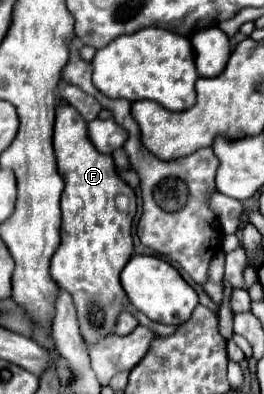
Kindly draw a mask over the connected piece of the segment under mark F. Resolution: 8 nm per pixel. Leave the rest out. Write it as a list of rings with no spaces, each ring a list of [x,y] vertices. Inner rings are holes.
[[[58,101],[56,107],[54,151],[66,187],[60,199],[60,245],[52,255],[50,273],[54,281],[72,295],[84,341],[98,341],[98,337],[112,333],[122,311],[124,291],[120,285],[120,271],[134,251],[130,227],[136,215],[136,195],[132,187],[118,177],[112,155],[94,149],[88,137],[88,125],[80,113],[62,101]],[[118,197],[122,197],[120,205]]]

